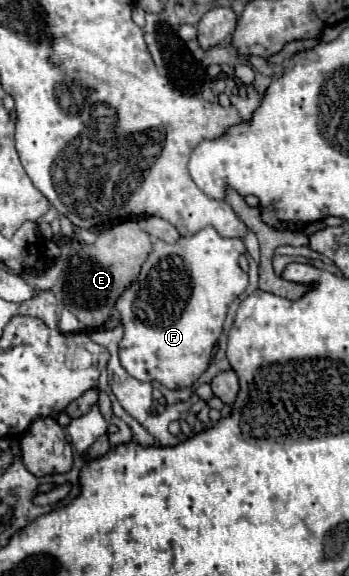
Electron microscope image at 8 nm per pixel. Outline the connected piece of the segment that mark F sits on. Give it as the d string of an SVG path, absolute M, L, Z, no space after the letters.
M214 227L168 245L154 241L142 271L116 301L122 315L122 367L140 381L158 381L168 389L186 389L206 371L214 343L222 333L228 305L248 287L238 257L246 253L242 239L226 239Z

